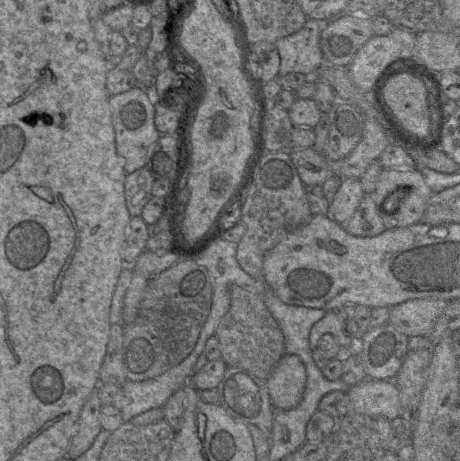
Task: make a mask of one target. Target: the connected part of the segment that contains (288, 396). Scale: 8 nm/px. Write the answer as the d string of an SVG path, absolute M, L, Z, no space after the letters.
M284 354L266 381L274 408L295 408L302 399L306 382L306 368L301 358L294 354Z

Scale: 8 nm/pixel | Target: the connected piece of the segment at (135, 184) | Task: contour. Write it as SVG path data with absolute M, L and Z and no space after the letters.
M146 167L140 168L125 177L124 195L131 217L140 216L146 203L152 197L154 179Z

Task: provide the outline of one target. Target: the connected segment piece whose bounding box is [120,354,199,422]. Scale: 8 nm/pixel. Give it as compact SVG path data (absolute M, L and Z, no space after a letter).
M189 354L181 363L172 367L160 376L147 379L144 381L129 381L126 380L121 387L129 398L129 404L120 410L123 422L131 420L133 417L140 415L153 408L163 408L167 400L179 389L190 382L192 375L194 374L194 366L197 362L199 355Z

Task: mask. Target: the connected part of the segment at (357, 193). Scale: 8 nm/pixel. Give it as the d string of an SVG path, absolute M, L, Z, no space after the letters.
M343 178L340 187L330 201L330 216L339 224L345 224L359 207L364 195L365 192L359 179Z

